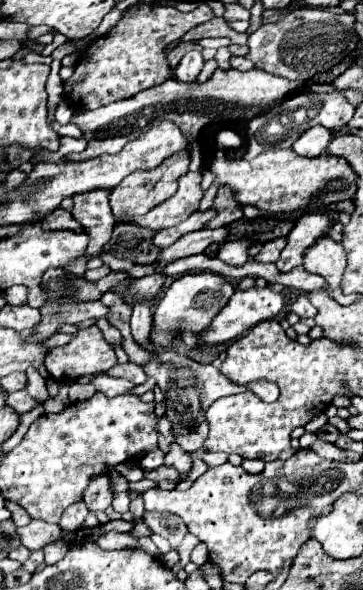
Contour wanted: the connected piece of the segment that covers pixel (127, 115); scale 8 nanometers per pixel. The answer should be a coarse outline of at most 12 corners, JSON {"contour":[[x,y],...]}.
{"contour":[[216,70],[170,78],[76,114],[88,148],[116,154],[162,120],[194,140],[208,124],[250,120],[304,82]]}

